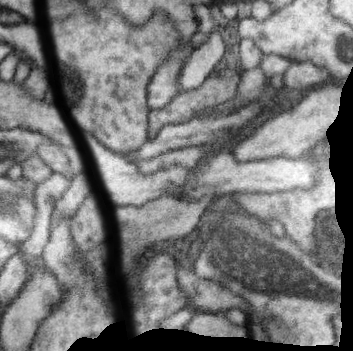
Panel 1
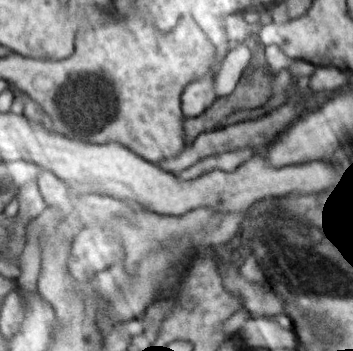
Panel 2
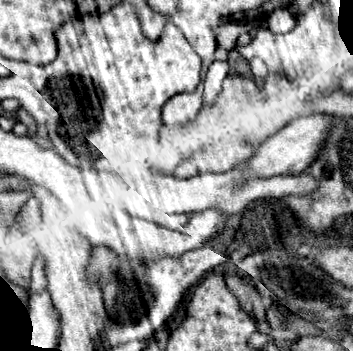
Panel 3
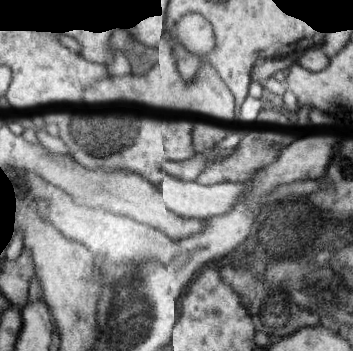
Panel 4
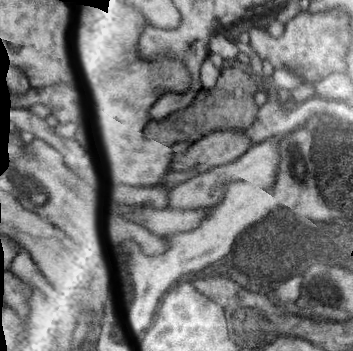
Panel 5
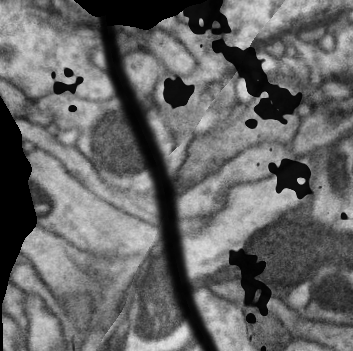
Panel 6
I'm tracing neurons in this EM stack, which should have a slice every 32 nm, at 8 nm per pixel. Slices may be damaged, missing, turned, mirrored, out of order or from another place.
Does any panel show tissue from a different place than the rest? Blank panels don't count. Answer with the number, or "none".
none

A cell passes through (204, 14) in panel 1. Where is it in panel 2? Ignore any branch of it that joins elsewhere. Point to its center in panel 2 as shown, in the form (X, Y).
(236, 26)

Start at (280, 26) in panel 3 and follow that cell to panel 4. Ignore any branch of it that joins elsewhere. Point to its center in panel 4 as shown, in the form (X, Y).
(315, 60)

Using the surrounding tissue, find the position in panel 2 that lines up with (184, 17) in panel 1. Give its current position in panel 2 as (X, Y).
(210, 26)

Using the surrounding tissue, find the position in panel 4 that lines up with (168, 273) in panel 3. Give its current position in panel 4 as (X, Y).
(164, 292)

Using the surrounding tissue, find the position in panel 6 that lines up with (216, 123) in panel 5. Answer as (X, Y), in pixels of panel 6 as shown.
(253, 139)

